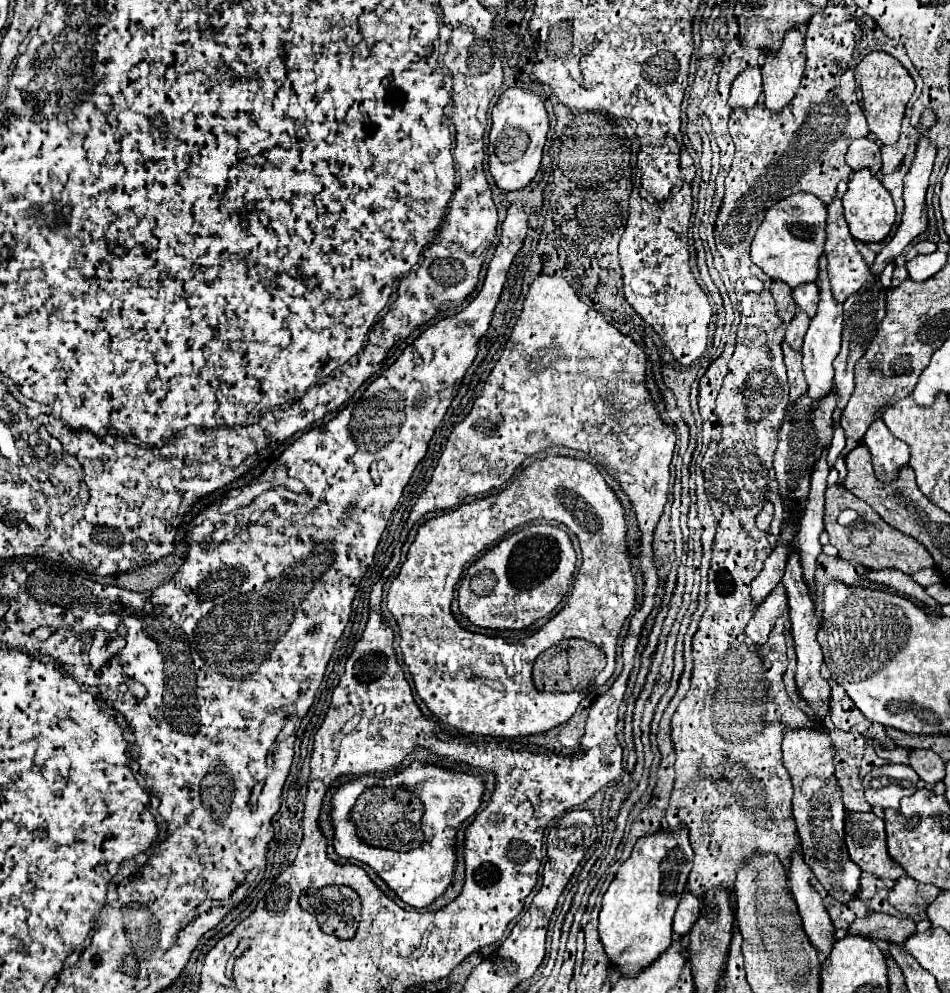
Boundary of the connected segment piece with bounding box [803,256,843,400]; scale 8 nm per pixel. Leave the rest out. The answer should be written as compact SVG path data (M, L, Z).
M819 258L819 290L821 290L821 300L817 306L817 314L815 318L811 318L811 326L805 334L803 340L803 370L805 370L805 378L809 384L809 398L813 400L821 400L827 392L831 392L833 388L833 360L839 354L839 346L841 346L841 326L843 326L843 304L839 304L829 288L829 280L827 280L827 258Z

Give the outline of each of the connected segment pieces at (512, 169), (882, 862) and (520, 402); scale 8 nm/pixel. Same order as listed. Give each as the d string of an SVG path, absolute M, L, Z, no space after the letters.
M515 86L499 96L491 116L493 124L489 132L489 172L501 190L511 192L527 188L539 170L549 132L549 114L545 104L539 94Z
M871 812L849 814L849 818L845 820L845 834L849 858L863 872L891 880L905 876L905 870L887 854L885 824L881 818Z
M539 274L533 280L523 312L513 320L503 316L502 293L490 327L490 330L505 330L498 337L502 339L500 348L513 328L503 356L487 378L483 394L475 400L469 416L453 428L441 458L424 458L418 464L404 488L397 511L395 509L392 513L375 555L383 556L379 550L389 544L394 551L387 554L393 553L393 560L397 560L398 566L402 546L423 514L453 508L467 496L501 488L507 480L511 480L513 472L527 456L553 446L567 446L589 454L591 460L601 464L601 468L605 468L623 486L623 492L633 504L643 532L641 570L645 578L645 598L641 612L637 612L641 616L643 630L645 620L653 610L659 584L651 544L667 500L669 464L675 448L675 434L659 418L657 406L647 390L645 352L633 342L633 338L613 328L601 312L595 312L591 306L581 302L567 280L551 274Z

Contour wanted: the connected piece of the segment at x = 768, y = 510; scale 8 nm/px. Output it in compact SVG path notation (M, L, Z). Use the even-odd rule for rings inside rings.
M767 502L767 504L763 506L763 510L759 512L759 516L757 516L755 524L757 524L757 528L759 528L759 530L769 530L771 520L773 520L773 504L771 504L771 502Z

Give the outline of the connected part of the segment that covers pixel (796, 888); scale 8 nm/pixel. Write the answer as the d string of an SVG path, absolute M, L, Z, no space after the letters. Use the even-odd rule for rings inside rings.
M797 850L791 858L791 872L789 872L789 888L795 898L799 916L803 920L803 930L807 932L809 942L815 950L819 950L823 956L829 956L833 944L835 944L835 928L833 922L819 898L819 894L809 886L811 868L803 862L801 852Z

